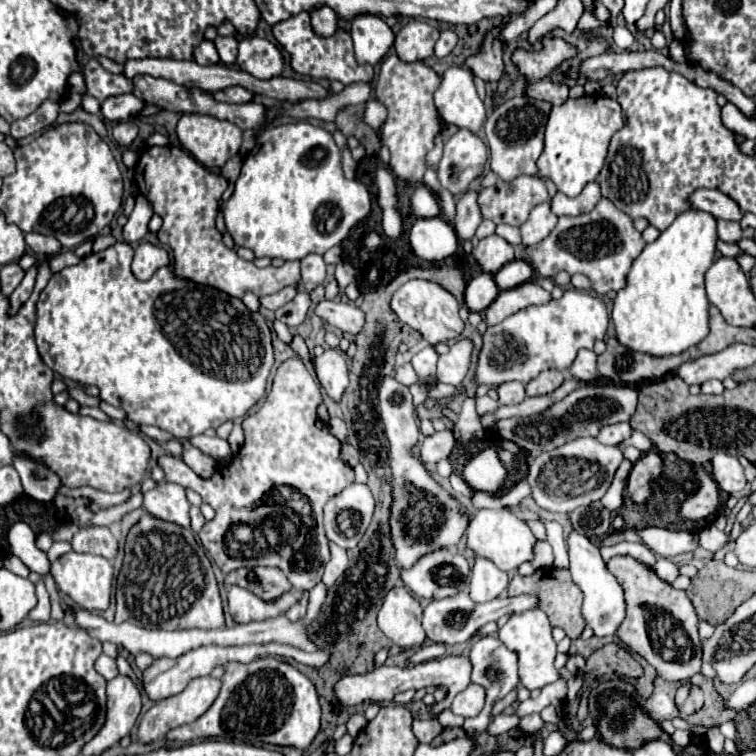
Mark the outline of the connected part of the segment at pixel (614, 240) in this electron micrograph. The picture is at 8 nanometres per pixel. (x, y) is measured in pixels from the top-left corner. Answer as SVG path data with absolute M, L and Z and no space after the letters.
M603 197L591 213L579 217L559 217L551 235L533 247L527 247L527 253L531 251L531 265L537 275L555 277L559 271L567 271L569 275L583 273L591 279L591 289L605 295L625 287L631 263L643 247L645 241L641 233L635 231L633 219Z

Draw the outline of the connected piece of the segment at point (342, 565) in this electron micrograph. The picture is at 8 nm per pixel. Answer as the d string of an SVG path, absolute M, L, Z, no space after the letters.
M329 543L329 551L331 551L331 559L327 561L325 573L323 573L323 583L327 587L331 587L335 579L343 575L343 571L347 569L347 551L343 547L337 547L335 543Z

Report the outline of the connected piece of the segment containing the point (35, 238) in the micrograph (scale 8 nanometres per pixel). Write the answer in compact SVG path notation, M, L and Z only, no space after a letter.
M25 233L25 243L37 253L37 255L57 255L61 251L61 243L49 235L41 233Z

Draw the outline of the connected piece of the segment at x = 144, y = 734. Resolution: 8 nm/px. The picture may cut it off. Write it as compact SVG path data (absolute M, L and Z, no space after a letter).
M199 677L199 679L193 679L179 695L173 695L173 697L167 697L167 699L161 699L157 701L139 721L139 727L137 727L137 739L139 743L153 743L155 739L161 739L167 735L167 731L175 729L175 727L181 727L185 723L191 723L195 719L199 719L211 705L213 701L217 699L219 695L219 689L221 689L221 681L219 679L213 679L213 677Z

